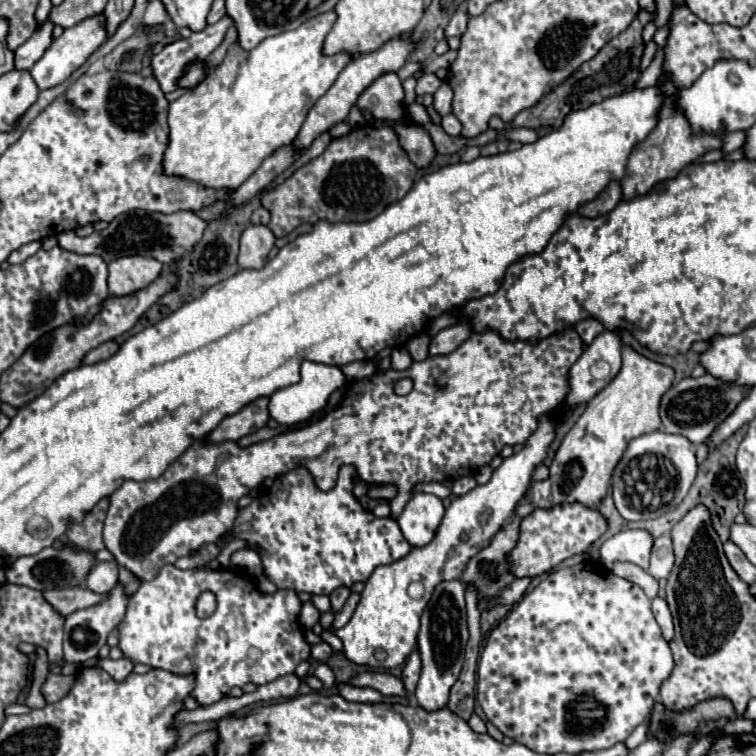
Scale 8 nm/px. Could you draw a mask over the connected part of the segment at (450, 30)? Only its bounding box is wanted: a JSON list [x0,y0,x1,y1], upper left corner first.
[445,9,469,39]

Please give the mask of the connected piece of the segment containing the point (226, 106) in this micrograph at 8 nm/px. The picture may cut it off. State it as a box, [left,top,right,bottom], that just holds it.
[163,11,351,193]

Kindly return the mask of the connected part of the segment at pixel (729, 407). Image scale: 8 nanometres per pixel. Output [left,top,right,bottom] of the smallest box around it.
[661,373,751,443]

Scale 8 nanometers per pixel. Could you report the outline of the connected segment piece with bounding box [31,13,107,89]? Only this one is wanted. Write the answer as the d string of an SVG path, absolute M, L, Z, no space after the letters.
M97 13L97 15L91 15L91 17L83 19L75 27L65 29L59 39L53 39L51 47L45 51L45 55L31 69L31 75L37 83L37 87L39 89L49 89L49 87L65 81L77 67L81 67L87 61L87 57L107 39L105 25L107 25L107 19L103 17L103 13Z

